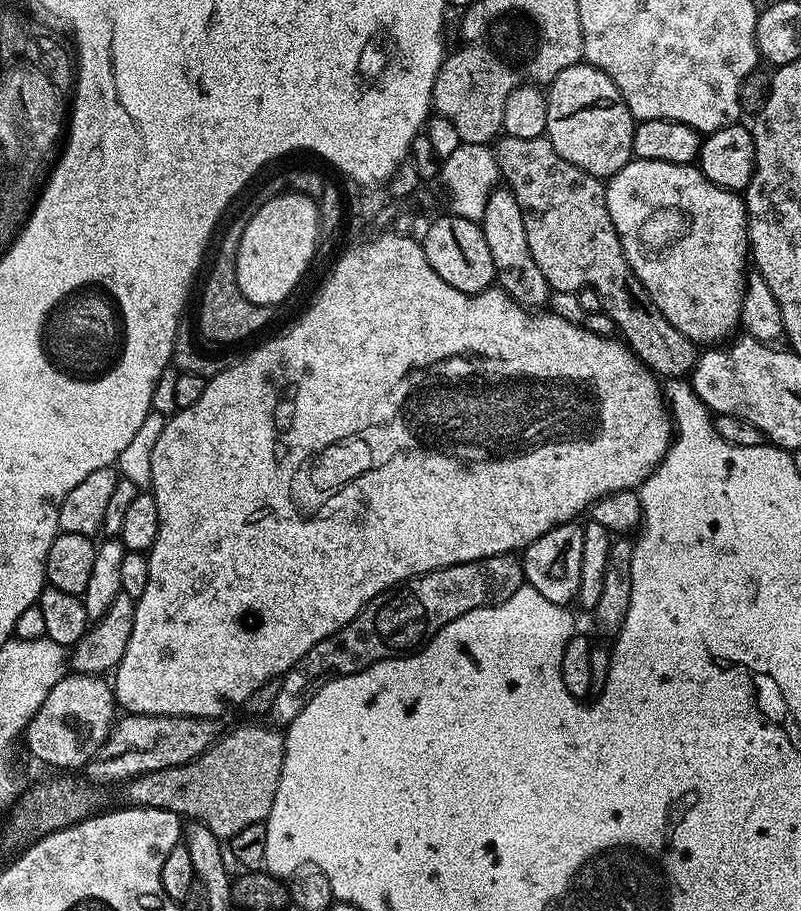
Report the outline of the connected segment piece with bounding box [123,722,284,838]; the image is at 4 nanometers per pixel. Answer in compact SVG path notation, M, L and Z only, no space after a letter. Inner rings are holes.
M264 722L250 723L254 724L240 724L233 732L223 733L203 754L182 766L135 776L123 789L128 799L125 801L138 808L170 810L185 821L206 826L221 838L237 836L246 826L265 823L282 778L284 732L275 732Z

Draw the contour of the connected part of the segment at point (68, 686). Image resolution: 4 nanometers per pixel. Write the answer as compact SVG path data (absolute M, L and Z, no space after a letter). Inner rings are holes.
M72 672L66 674L46 694L46 702L34 714L34 718L26 729L26 740L28 736L28 752L36 760L41 760L44 764L49 764L52 768L64 768L60 770L76 770L72 768L83 769L88 761L95 756L98 749L108 741L108 735L113 724L118 719L118 705L116 702L116 693L113 685L108 684L103 675L91 676L81 672Z

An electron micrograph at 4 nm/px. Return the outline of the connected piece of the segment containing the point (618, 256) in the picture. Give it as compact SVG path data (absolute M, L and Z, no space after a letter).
M505 135L494 151L503 183L512 189L524 211L526 242L530 242L538 270L546 274L549 289L579 294L583 288L592 288L600 295L601 309L614 320L624 343L644 365L660 378L687 377L696 365L698 346L664 317L634 274L606 206L605 181L566 162L546 138L523 140Z

